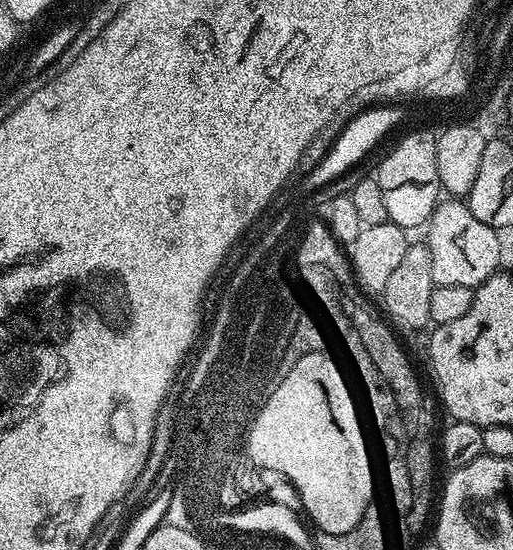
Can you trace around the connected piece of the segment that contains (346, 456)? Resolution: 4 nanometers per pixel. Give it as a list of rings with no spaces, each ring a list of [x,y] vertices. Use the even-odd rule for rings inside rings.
[[[304,354],[287,369],[282,382],[254,415],[245,441],[252,447],[254,458],[266,469],[271,469],[275,476],[282,477],[283,474],[294,485],[293,493],[302,502],[302,510],[310,513],[319,531],[340,534],[348,532],[361,520],[376,488],[370,475],[370,458],[362,443],[362,433],[364,427],[358,422],[352,400],[348,400],[337,387],[320,356]]]

